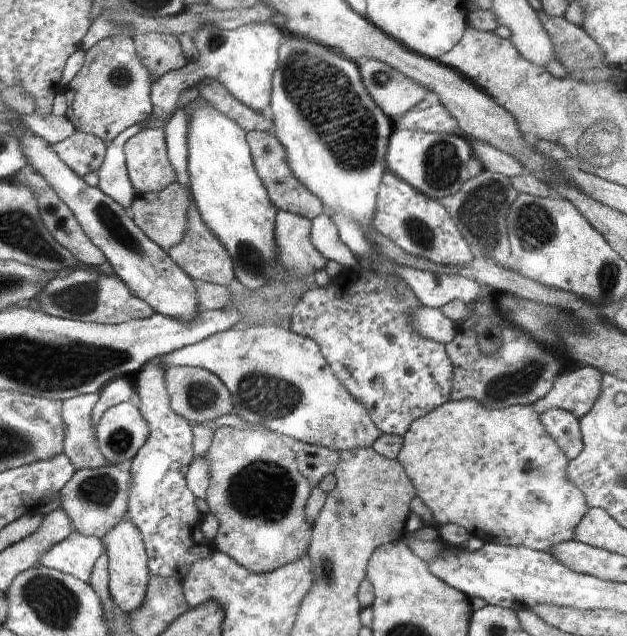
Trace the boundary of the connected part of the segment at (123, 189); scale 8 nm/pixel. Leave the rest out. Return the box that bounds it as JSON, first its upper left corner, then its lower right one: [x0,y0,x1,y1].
[97,116,150,210]

